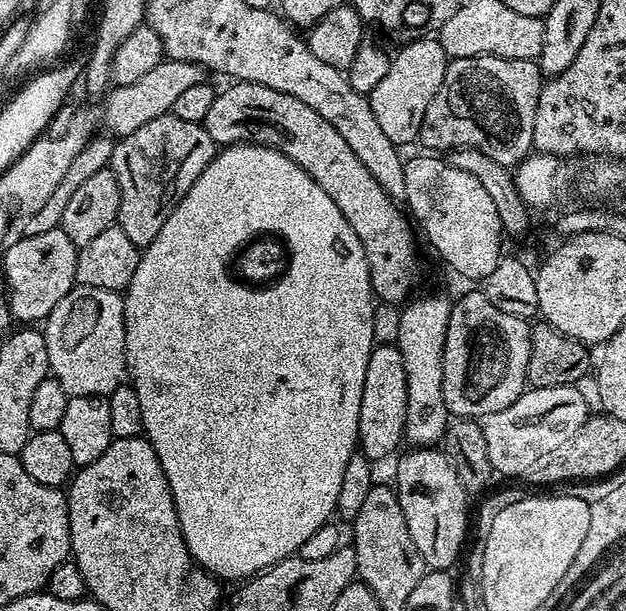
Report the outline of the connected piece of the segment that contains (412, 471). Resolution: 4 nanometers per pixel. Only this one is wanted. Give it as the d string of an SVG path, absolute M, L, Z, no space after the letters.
M416 446L396 464L396 484L394 491L400 499L402 514L422 554L425 565L432 570L448 570L460 556L460 547L464 544L464 535L468 532L468 500L454 466L450 466L443 451L432 446Z

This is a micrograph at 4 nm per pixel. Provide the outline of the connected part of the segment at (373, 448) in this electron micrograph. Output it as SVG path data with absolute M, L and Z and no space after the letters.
M376 344L370 354L370 362L366 362L366 382L362 382L362 406L358 414L358 448L365 460L376 462L384 460L404 440L404 427L406 426L406 369L402 367L402 354L396 349L395 344Z

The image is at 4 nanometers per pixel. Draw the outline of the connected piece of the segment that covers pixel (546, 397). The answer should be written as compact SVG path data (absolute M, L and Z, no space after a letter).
M546 386L545 388L528 388L506 410L498 410L494 414L483 417L482 427L486 434L486 454L490 454L493 473L504 476L520 476L531 473L532 467L550 450L558 450L562 442L566 442L585 424L590 415L588 400L579 392L579 387Z

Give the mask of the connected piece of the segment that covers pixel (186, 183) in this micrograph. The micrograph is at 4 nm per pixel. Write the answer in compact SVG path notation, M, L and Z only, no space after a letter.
M174 114L159 116L138 126L134 134L119 137L112 145L114 178L118 178L120 201L116 224L141 250L158 238L166 218L176 209L176 203L198 182L198 174L210 166L218 145L212 141L203 123L186 122Z

